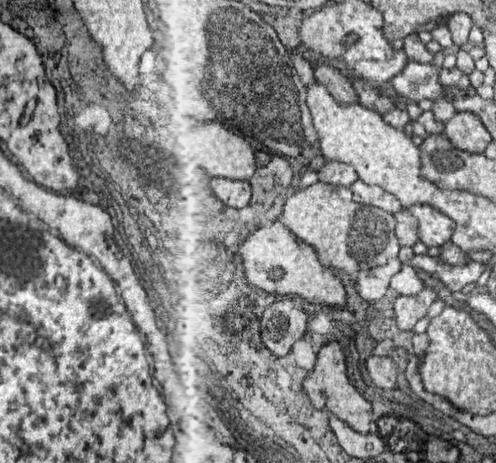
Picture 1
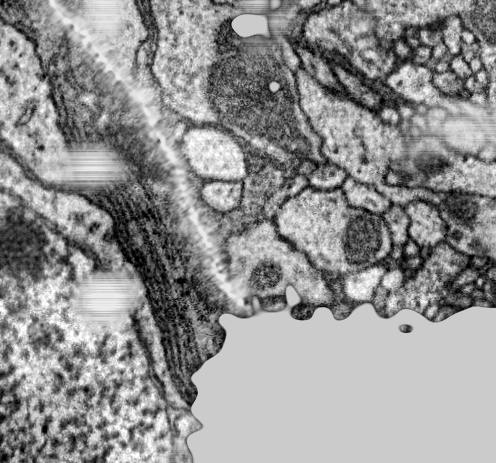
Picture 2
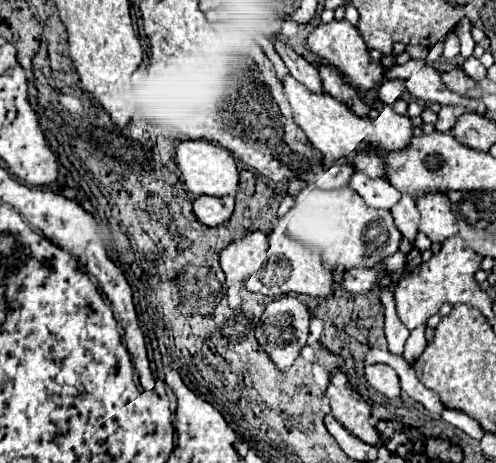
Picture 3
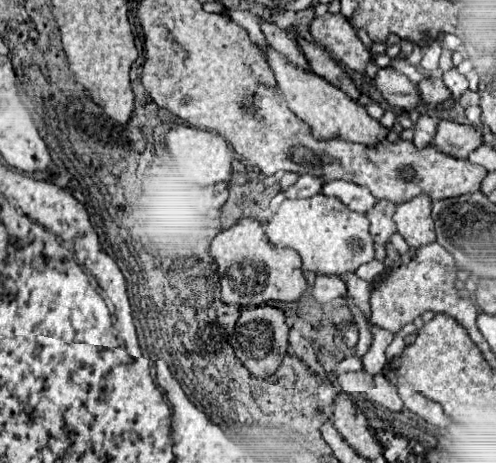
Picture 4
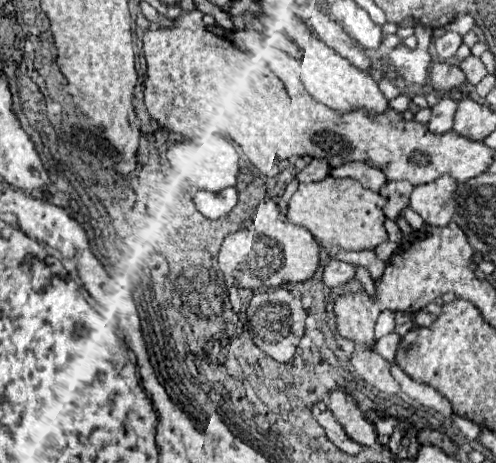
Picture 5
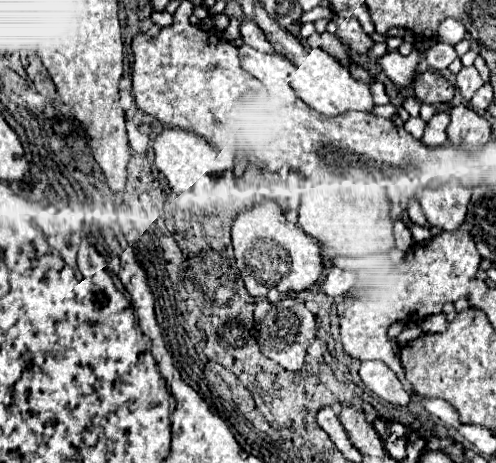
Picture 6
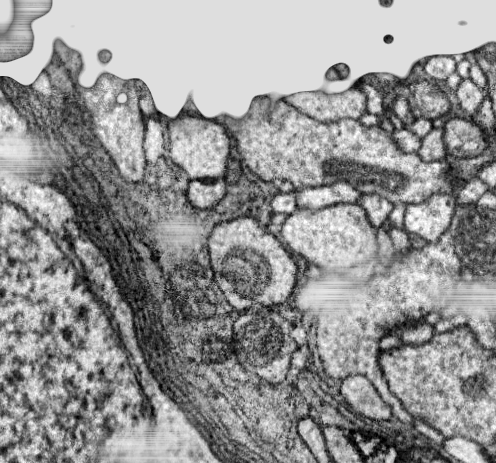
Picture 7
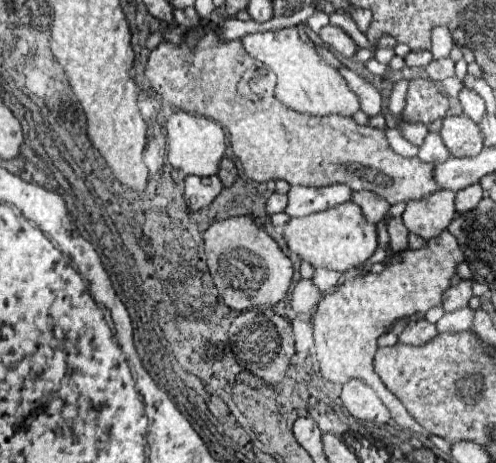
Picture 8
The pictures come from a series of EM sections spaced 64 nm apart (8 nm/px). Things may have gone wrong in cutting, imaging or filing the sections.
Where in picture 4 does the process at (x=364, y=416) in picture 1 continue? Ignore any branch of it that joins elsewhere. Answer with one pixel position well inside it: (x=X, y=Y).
(x=349, y=420)

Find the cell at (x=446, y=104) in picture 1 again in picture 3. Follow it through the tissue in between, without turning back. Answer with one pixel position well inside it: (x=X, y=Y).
(x=447, y=114)

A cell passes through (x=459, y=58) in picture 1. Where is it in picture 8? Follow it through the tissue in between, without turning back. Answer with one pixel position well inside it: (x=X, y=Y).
(x=474, y=106)

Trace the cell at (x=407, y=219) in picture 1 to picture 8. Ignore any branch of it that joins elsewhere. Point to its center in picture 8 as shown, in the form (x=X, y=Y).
(x=373, y=209)

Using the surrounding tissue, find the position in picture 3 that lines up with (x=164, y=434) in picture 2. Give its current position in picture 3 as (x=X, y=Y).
(x=169, y=419)

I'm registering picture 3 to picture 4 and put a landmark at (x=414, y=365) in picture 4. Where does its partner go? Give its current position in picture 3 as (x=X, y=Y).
(x=434, y=357)

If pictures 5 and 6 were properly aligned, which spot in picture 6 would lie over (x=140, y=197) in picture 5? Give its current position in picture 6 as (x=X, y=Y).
(x=129, y=190)

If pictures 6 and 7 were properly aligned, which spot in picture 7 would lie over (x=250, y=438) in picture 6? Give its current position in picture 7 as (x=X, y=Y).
(x=233, y=450)

